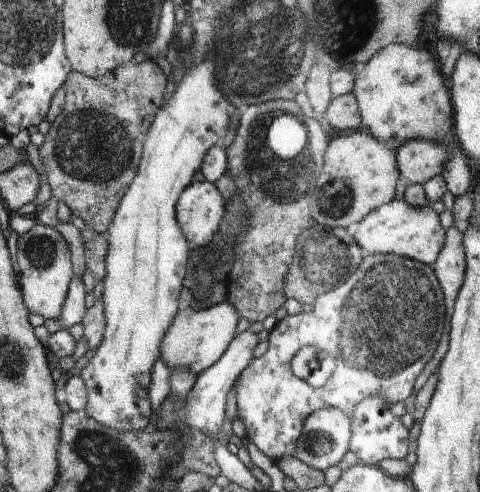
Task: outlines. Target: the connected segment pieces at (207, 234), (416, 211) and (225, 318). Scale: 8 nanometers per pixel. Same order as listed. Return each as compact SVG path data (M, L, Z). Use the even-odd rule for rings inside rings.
M205 180L190 183L180 193L175 217L190 248L203 248L217 236L224 213L222 195Z
M403 200L390 202L369 212L358 224L353 236L364 254L392 254L411 258L431 266L440 254L445 243L447 229L442 227L439 214L430 205L421 209L407 205Z
M228 301L207 310L179 310L162 337L160 356L172 371L192 371L196 376L210 368L226 352L236 336L239 314Z

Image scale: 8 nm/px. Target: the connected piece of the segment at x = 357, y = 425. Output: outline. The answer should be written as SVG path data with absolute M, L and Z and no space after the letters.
M382 393L368 395L362 398L354 407L351 416L351 439L349 450L352 451L360 463L371 467L380 467L379 464L386 458L407 457L409 429L391 411L392 404L383 397Z

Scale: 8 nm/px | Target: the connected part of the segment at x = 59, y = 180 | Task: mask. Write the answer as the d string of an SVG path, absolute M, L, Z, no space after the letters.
M149 58L140 64L126 63L126 66L119 66L102 77L87 77L78 71L69 74L69 80L65 84L65 104L51 122L44 143L39 146L39 155L52 195L65 202L72 214L80 216L86 228L106 235L116 216L119 202L129 189L126 186L130 186L137 176L146 130L150 130L156 110L165 102L166 84L168 82L164 72Z

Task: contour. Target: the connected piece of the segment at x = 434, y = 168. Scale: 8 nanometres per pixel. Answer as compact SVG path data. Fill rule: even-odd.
M430 138L409 139L396 150L395 155L400 176L409 185L423 185L441 174L450 153L450 145Z

